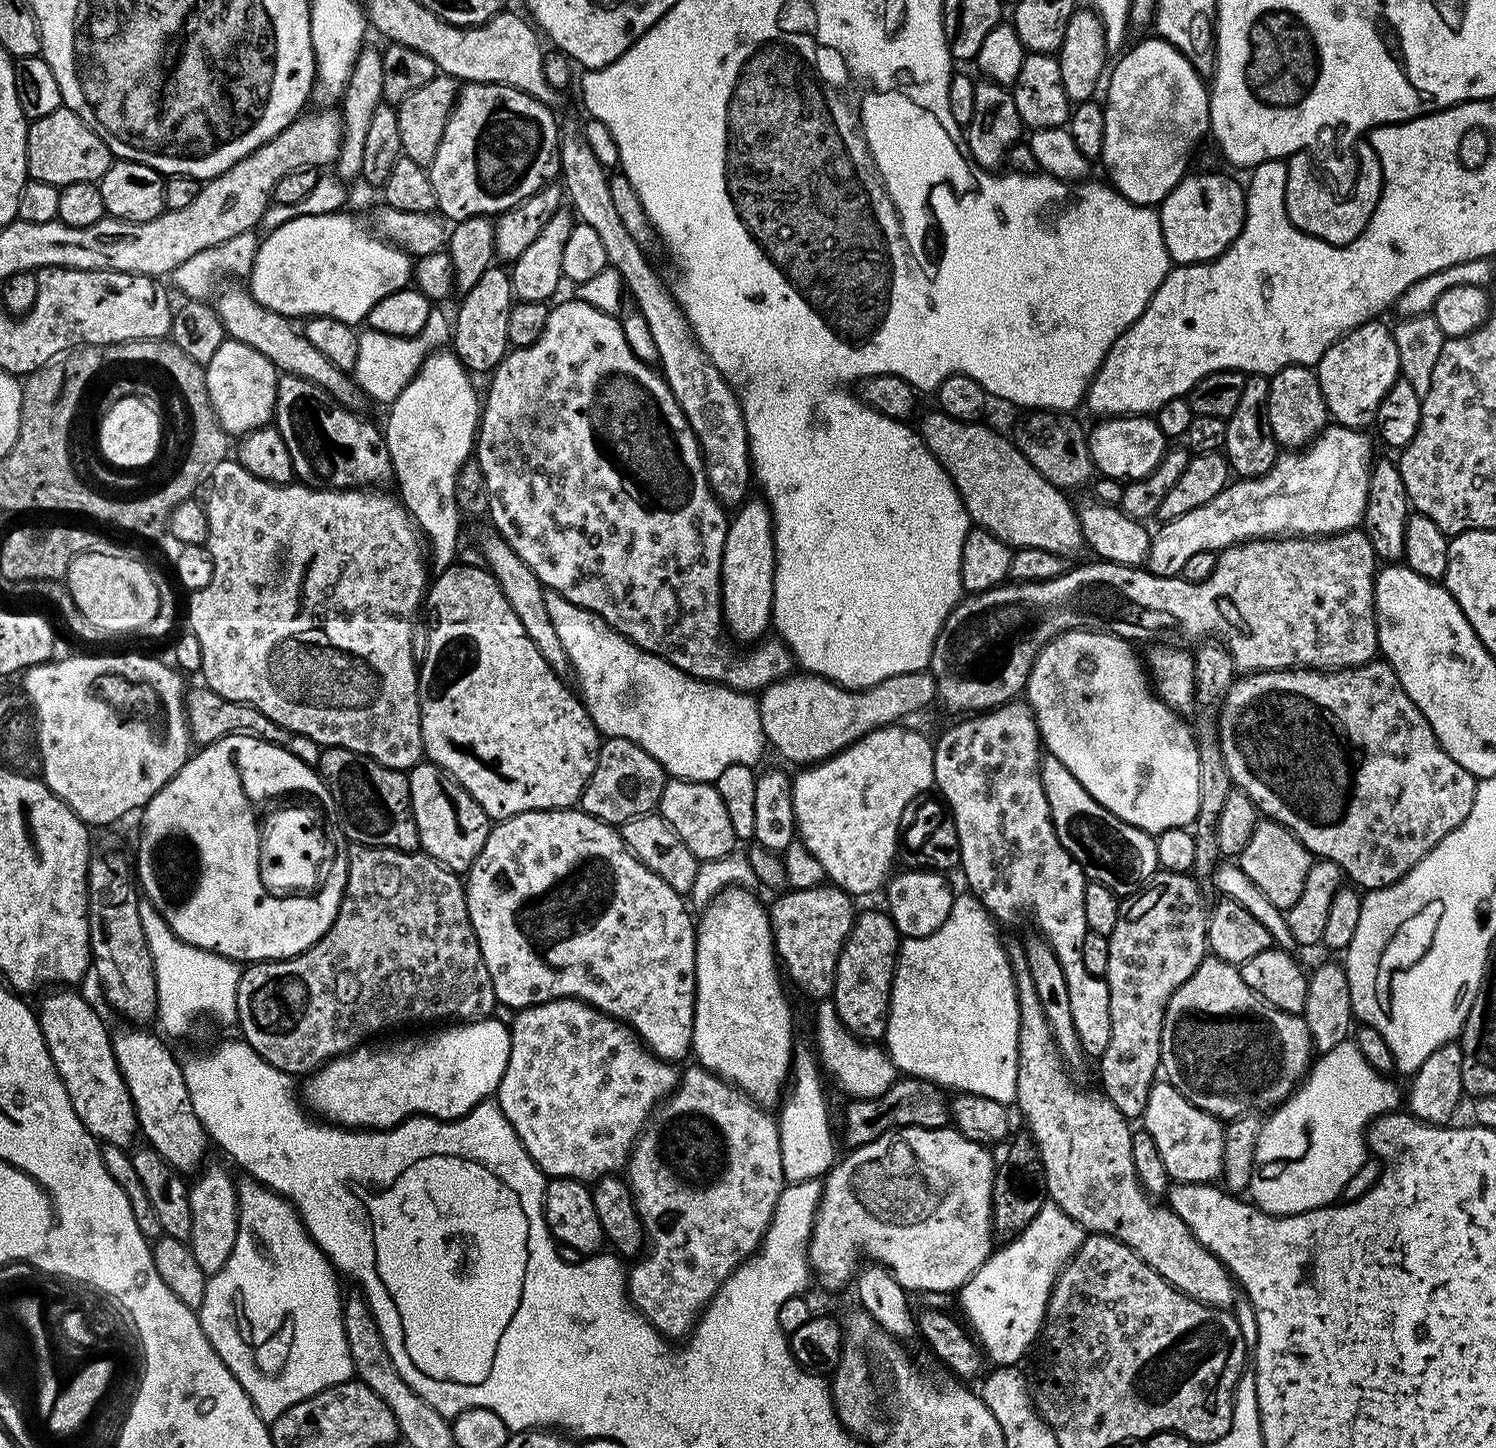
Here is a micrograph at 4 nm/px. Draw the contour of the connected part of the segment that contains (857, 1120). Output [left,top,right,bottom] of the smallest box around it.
[848,1078,950,1149]

